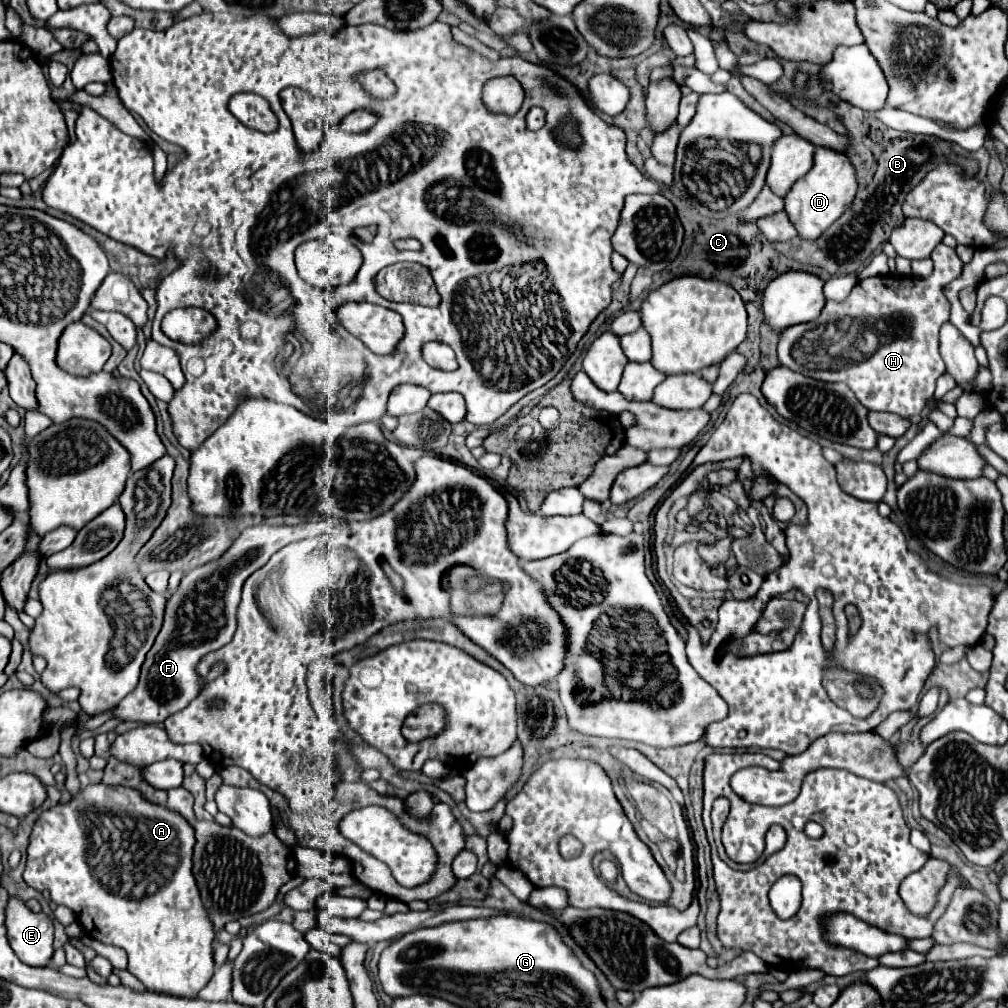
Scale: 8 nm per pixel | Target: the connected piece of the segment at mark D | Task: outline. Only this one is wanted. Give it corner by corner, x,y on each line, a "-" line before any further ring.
817,147
811,171
799,181
795,181
791,191
785,195
785,211
793,221
793,225
797,227
799,237
817,239
833,221
837,221
841,213
847,211
851,201
855,199
855,193
857,193
857,177
849,155
827,147

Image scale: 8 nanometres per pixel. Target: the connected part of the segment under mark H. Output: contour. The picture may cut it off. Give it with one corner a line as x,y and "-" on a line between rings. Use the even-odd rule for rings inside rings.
939,243
933,249
931,259
933,273
927,279
901,275
861,279
843,303
827,301
827,305
823,307
821,315
815,321
783,329
777,345
781,365
819,381
847,383
855,397
869,411
891,411
901,417
921,413
927,401
933,397
937,377
945,373
945,365
939,355
939,329
943,323
949,321
951,303
947,301
943,289
963,271
963,263
957,257
955,249
943,243

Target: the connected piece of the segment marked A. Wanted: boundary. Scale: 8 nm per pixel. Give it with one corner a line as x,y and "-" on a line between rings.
93,783
77,797
55,805
37,819
23,879
37,891
49,891
55,905
69,907
85,933
99,943
121,947
129,957
127,971
147,989
175,997
197,997
213,977
215,931
193,877
195,829
165,805
147,801
137,789

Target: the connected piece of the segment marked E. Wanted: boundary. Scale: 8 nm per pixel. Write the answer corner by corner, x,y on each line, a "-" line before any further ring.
15,897
7,905
7,937
15,955
29,967
47,967
53,957
53,923
45,913
33,913

